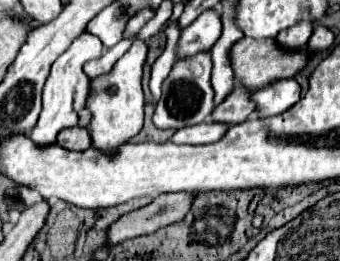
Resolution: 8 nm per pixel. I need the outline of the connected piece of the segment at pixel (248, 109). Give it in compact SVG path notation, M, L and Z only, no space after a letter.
M238 83L234 91L226 97L226 101L214 109L212 119L218 123L236 125L246 121L250 113L254 113L254 107L256 105L252 105L252 89L244 89L244 85Z

